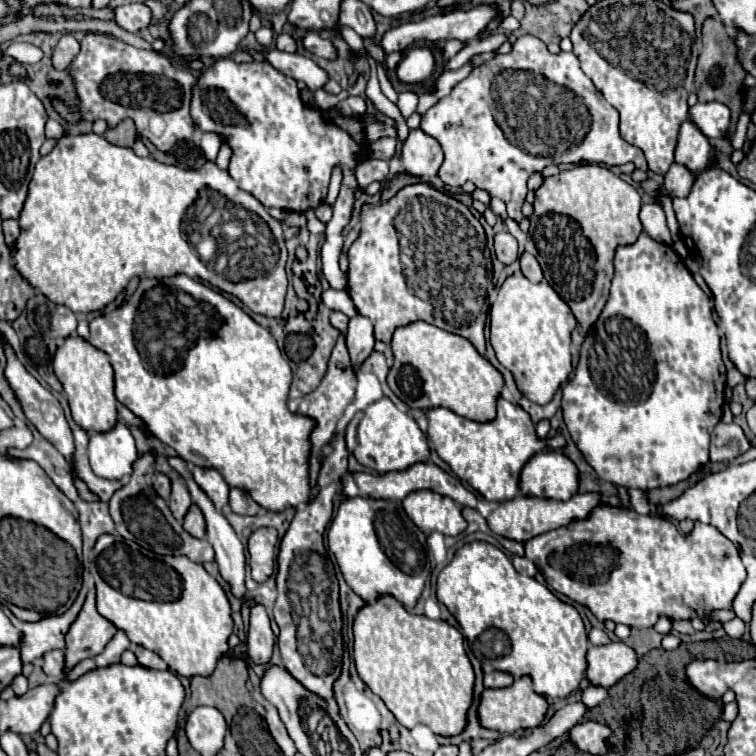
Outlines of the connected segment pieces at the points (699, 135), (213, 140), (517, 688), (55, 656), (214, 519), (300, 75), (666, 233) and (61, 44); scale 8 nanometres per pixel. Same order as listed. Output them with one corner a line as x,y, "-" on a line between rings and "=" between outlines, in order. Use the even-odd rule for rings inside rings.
686,119
678,135
676,163
686,165
692,173
700,173
710,161
710,151
712,147
708,143
708,137
690,119
=
202,133
200,147
202,147
206,159
208,159
208,161
214,161
214,159
216,159
216,153
218,153
218,147
220,147
218,135
214,135
214,133
=
520,677
510,687
502,689
484,689
478,715
480,723
488,729
496,729
500,733
516,733
520,729
534,729
538,727
548,713
548,701
544,695
538,695
532,687
532,679
=
52,650
44,655
44,673
50,681
58,681
64,677
65,657
62,650
=
178,457
178,459
168,459
168,463
186,479
186,485
188,485
188,489
190,489
190,495
192,495
192,501
202,509
202,513
204,513
204,517
206,517
206,525
208,525
208,533
206,533
206,541
214,547
214,553
216,553
216,557
214,557
214,561
218,563
218,569
220,569
220,575
230,583
230,587
232,587
232,593
236,595
236,597
242,597
244,595
244,569
246,569
246,555
244,555
244,545
242,545
242,541
236,537
236,533
234,533
234,529
232,529
232,525
224,519
224,515
212,505
212,501
208,499
208,495
194,483
194,479
192,479
192,475
190,475
190,471
188,471
188,467
186,467
186,463
=
270,49
264,53
264,57
284,75
290,75
296,81
304,81
312,91
324,87
326,81
330,79
324,69
320,69
312,59
304,55
298,55
298,53
290,55
278,49
=
660,203
642,205
640,221
644,225
644,231
652,239
656,239
658,243
664,243
664,245
672,245
672,235
670,235
670,229
666,225
666,215
664,215
=
62,35
62,39
58,41
58,45
54,47
54,53
52,53
54,69
58,69
58,71
66,69
72,63
72,59
78,55
78,51
80,51
80,43
72,35

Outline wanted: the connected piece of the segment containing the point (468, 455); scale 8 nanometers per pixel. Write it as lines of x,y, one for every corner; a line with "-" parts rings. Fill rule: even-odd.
498,399
498,415
494,421
488,423
470,421
444,407
430,409
426,415
428,439
440,459
450,465
450,469
460,481
466,481
484,499
496,503
514,499
520,493
520,471
534,453
542,451
546,446
551,449
563,449
566,446
562,434
540,439
536,435
532,419
528,419
528,413
520,405
514,405
506,399

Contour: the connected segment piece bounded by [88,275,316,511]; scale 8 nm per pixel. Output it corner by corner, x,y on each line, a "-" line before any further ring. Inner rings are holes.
176,275
166,279
142,279
134,295
124,307
114,309
108,315
102,315
90,323
90,345
104,351
112,363
114,369
114,393
116,399
126,405
146,427
152,435
156,435
162,443
170,445
186,463
194,463
198,467
212,467
220,471
220,475
226,479
230,487
238,487
250,493
250,497
266,511
284,511
286,507
296,507
300,503
308,503
312,499
312,487
308,479
308,463
310,463
310,449
312,443
308,443
308,435
312,433
312,419
306,415
292,413
286,405
288,401
288,389
292,383
292,369
288,361
284,359
276,339
270,335
268,329
258,325
250,315
246,315
238,305
234,305
230,299
226,299
222,293
214,291
212,287
190,279
188,275

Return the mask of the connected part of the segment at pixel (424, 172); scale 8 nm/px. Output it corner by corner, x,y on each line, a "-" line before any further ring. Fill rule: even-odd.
416,129
416,131
410,131
408,139
404,141
400,161
402,161
404,173
416,175
420,179
428,179
438,173
438,169
444,161
444,155
442,155
442,147
436,139
432,139
424,131

